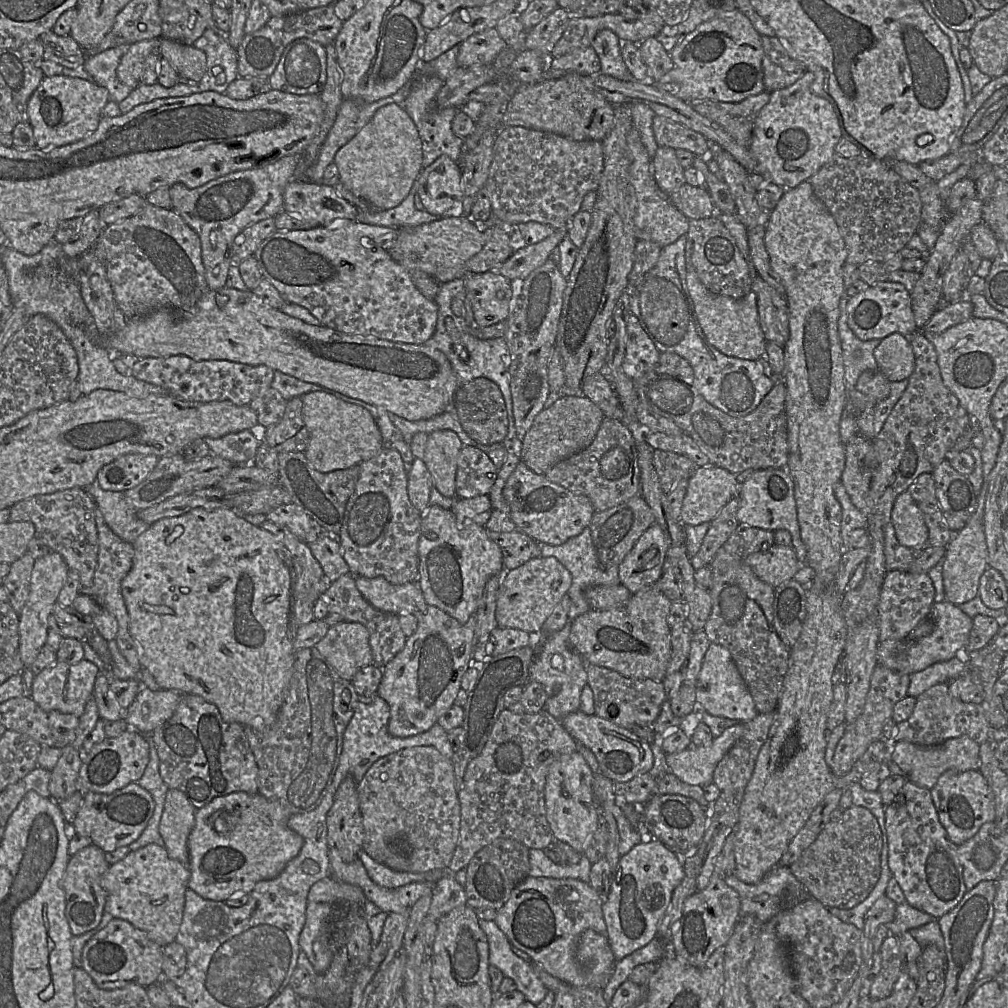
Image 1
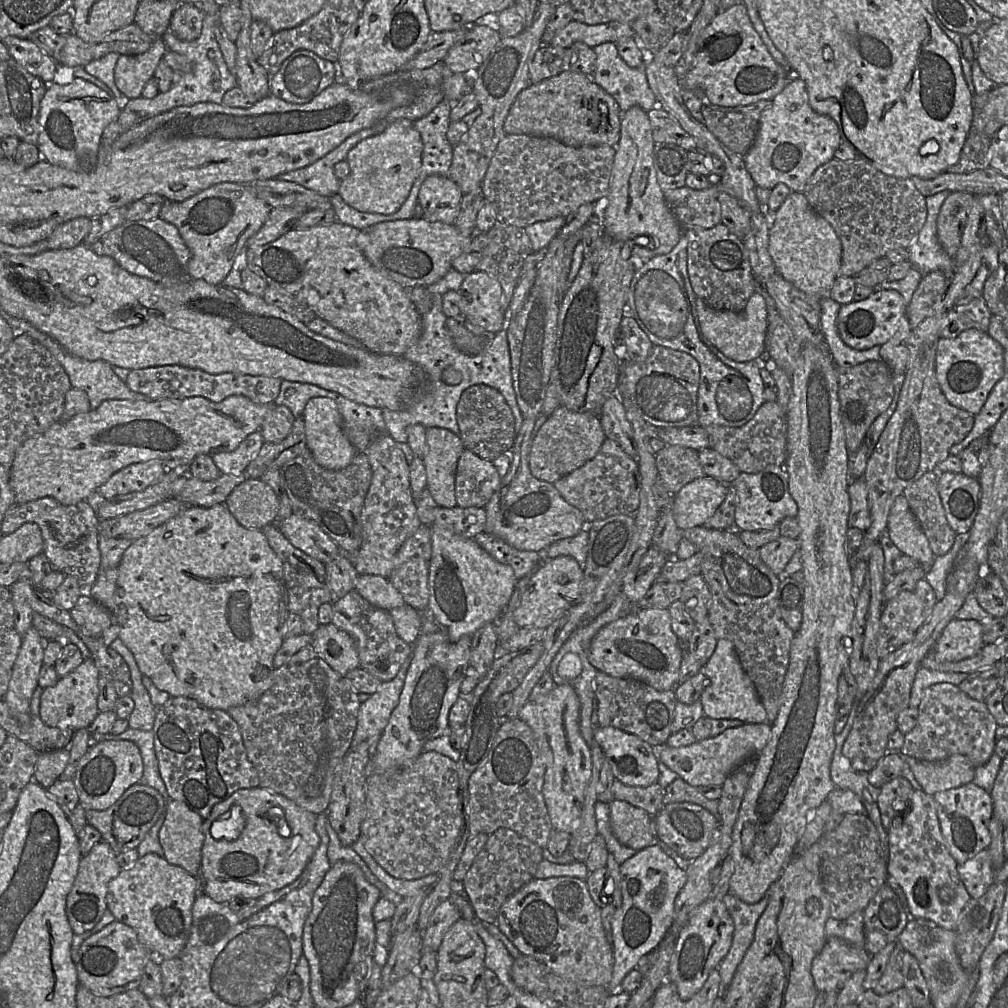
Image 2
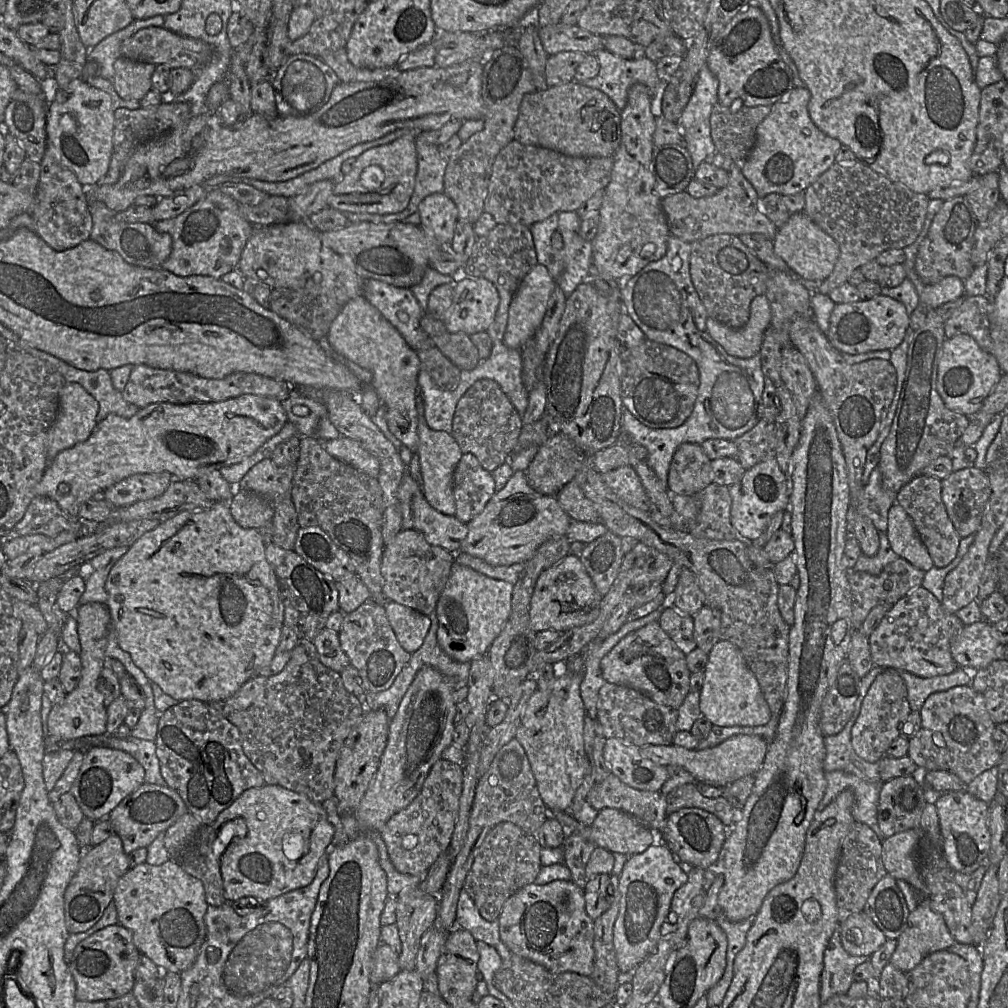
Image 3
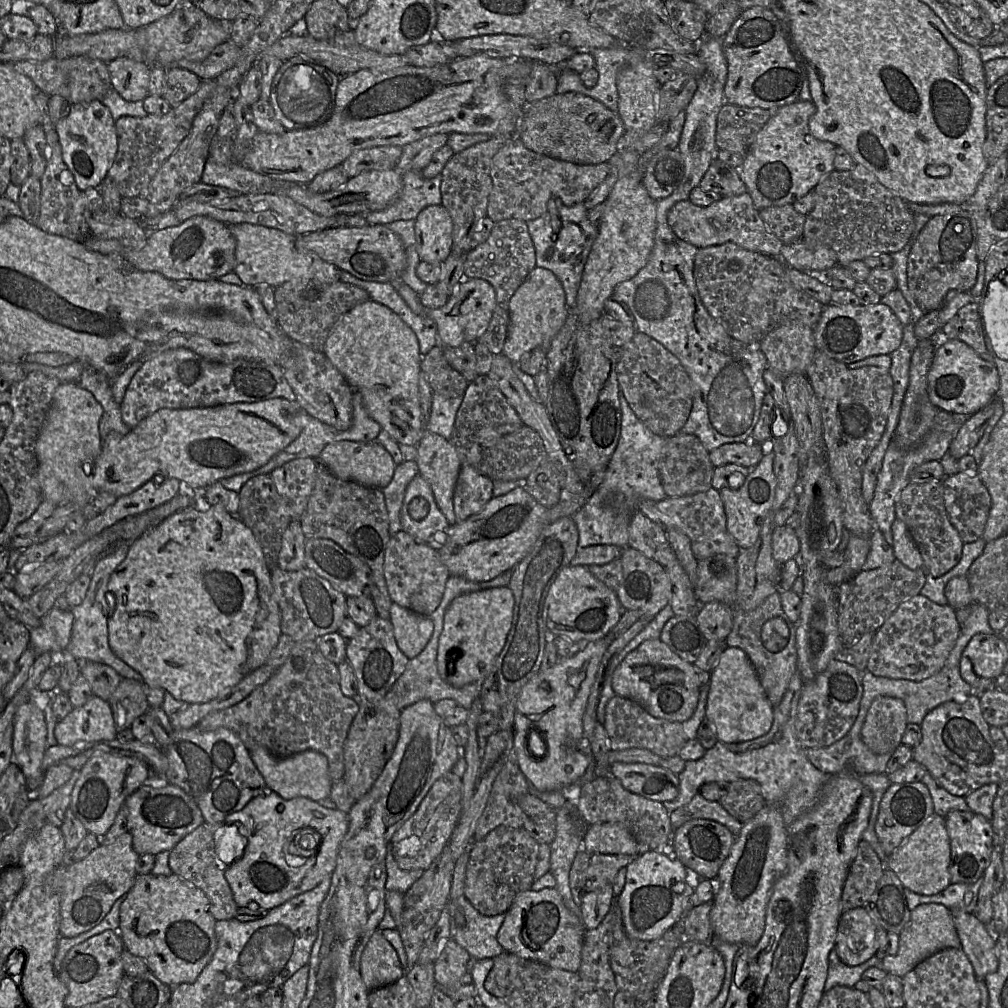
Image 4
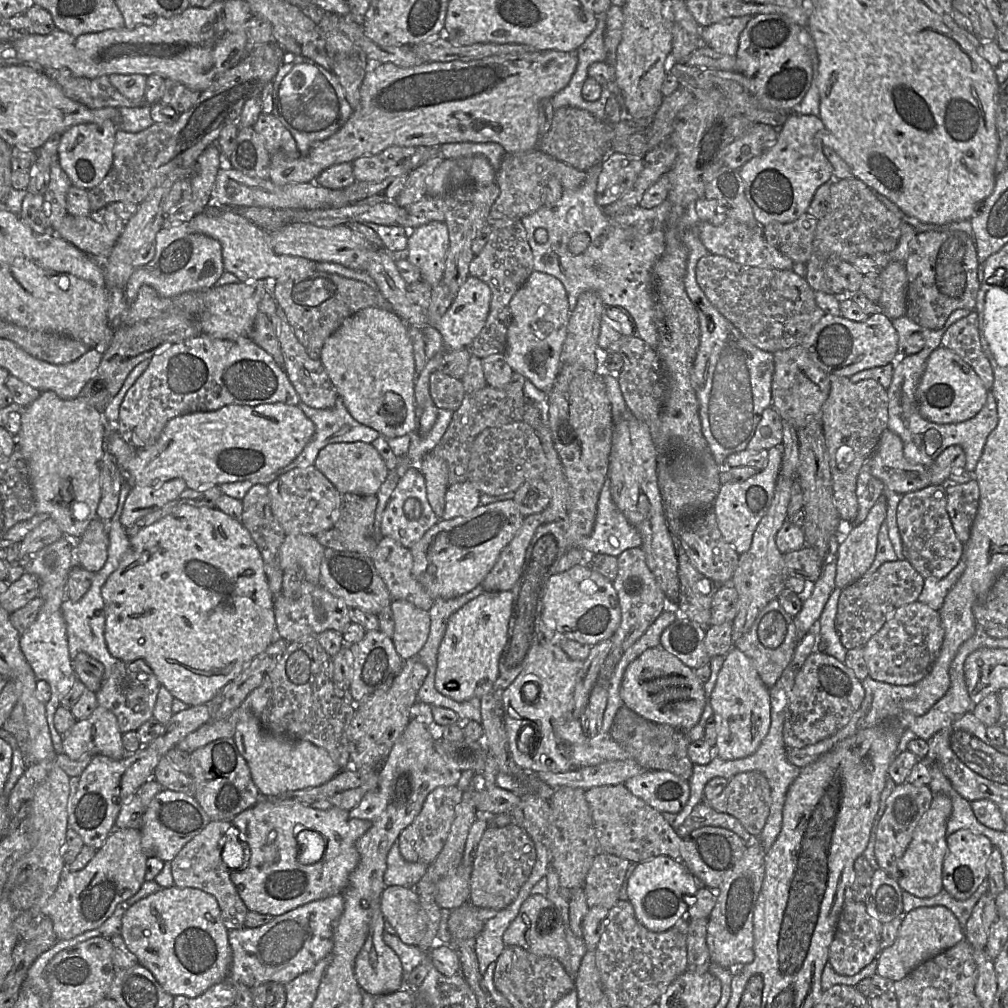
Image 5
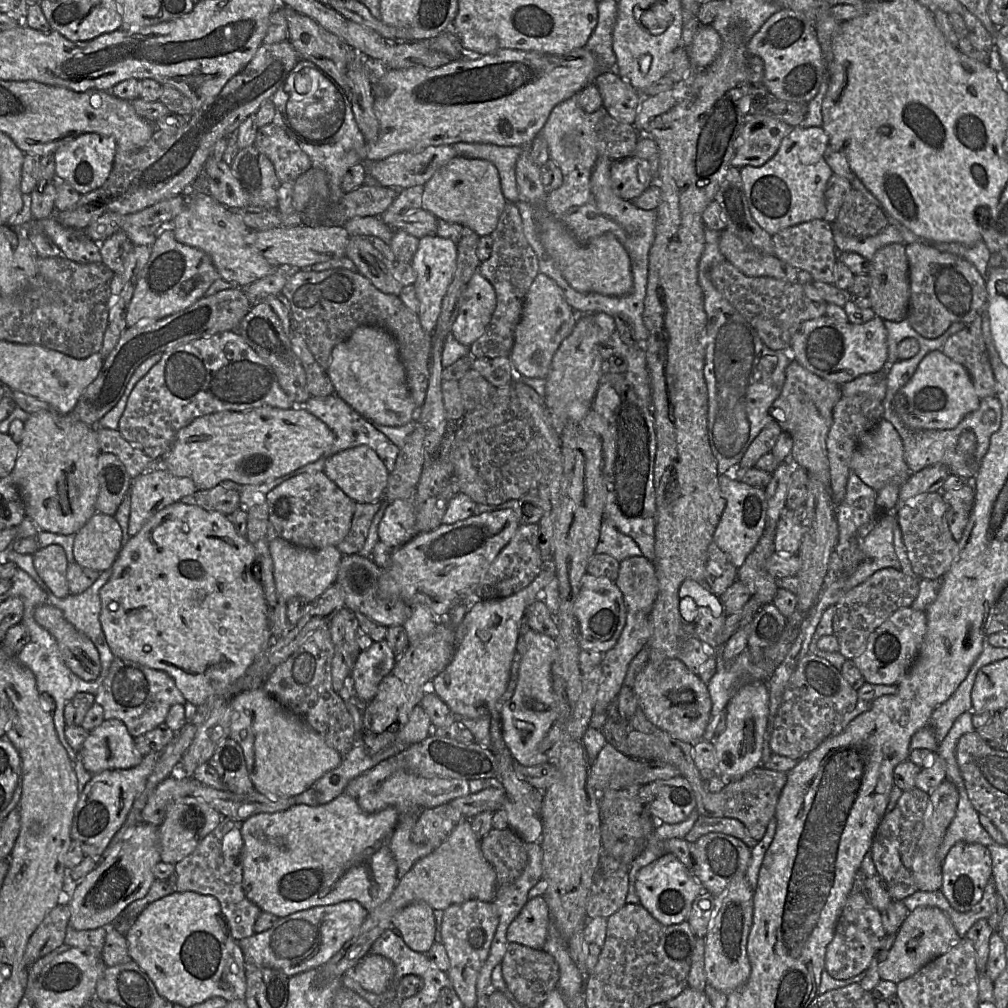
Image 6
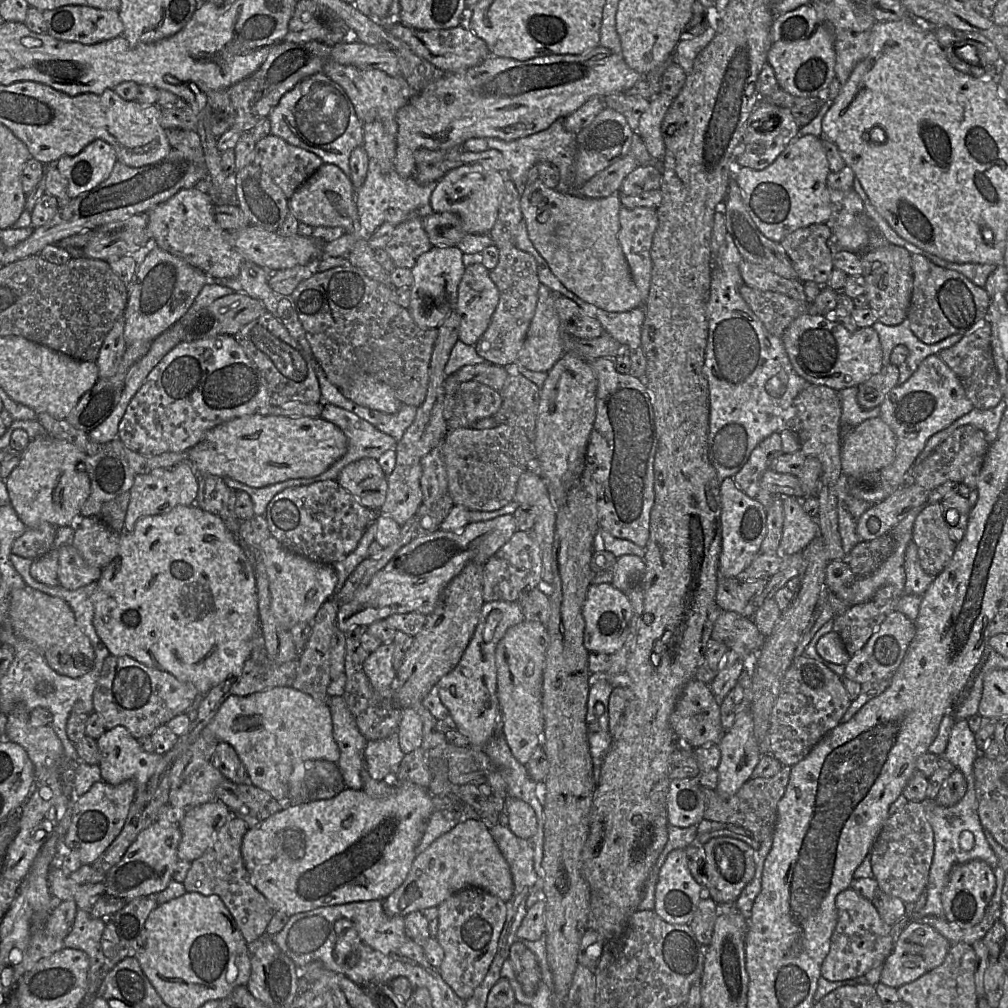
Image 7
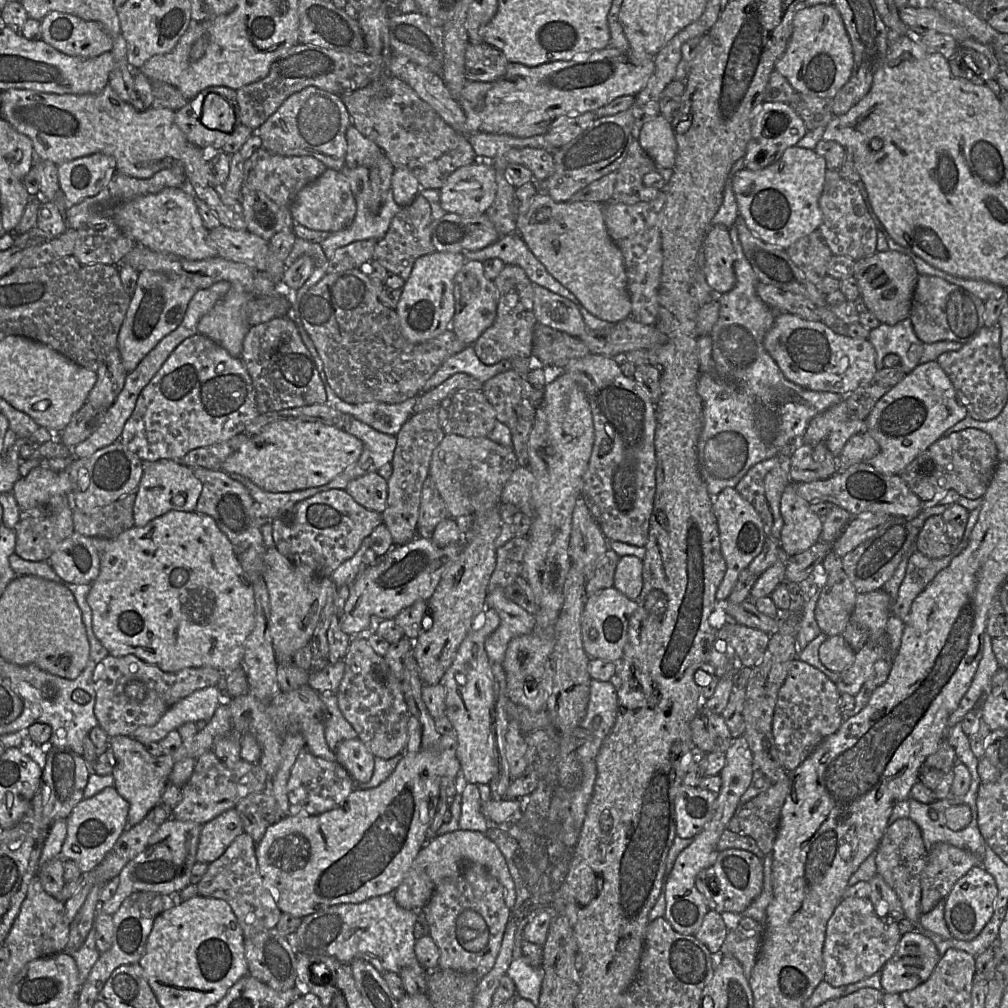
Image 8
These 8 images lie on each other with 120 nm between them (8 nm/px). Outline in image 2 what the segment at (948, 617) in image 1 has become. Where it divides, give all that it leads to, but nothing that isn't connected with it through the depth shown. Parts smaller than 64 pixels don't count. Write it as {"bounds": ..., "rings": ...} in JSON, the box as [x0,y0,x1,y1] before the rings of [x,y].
{"bounds":[932,617,984,662],"rings":[[[955,617],[944,628],[932,650],[937,661],[955,662],[975,656],[984,645],[980,621]]]}

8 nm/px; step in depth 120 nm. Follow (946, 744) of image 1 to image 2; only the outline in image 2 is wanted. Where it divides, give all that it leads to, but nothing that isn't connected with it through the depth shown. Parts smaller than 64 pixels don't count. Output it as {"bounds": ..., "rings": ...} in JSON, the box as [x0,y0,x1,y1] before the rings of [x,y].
{"bounds":[904,754,975,795],"rings":[[[961,754],[934,762],[910,756],[905,756],[904,759],[923,791],[929,795],[970,783],[975,774],[975,766]]]}

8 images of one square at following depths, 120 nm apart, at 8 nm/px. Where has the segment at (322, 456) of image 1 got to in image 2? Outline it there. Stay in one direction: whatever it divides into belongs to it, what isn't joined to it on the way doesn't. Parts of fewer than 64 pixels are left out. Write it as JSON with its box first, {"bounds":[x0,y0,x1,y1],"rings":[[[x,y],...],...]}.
{"bounds":[303,397,356,470],"rings":[[[327,397],[311,398],[303,411],[306,447],[315,462],[327,470],[341,470],[347,467],[356,455],[356,449],[343,432],[342,416],[334,400]]]}

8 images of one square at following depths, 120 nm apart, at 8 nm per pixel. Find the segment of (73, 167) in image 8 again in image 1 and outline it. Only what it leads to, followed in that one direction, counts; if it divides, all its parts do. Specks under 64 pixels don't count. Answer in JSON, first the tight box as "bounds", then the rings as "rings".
{"bounds":[27,75,109,150],"rings":[[[63,75],[45,76],[30,97],[27,108],[36,147],[49,150],[87,137],[97,129],[109,100],[108,90],[96,83]]]}

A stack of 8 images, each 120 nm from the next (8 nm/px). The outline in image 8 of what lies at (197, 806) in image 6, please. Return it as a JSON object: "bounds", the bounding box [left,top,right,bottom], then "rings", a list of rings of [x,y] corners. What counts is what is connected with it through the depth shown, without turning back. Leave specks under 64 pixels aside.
{"bounds":[196,808,244,863],"rings":[[[235,808],[221,813],[214,819],[202,824],[196,860],[211,863],[218,859],[244,831],[243,823]]]}

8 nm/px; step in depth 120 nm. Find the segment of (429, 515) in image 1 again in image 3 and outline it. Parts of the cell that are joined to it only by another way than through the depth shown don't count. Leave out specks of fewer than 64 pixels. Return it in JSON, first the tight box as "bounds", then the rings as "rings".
{"bounds":[435,562,513,662],"rings":[[[455,562],[435,609],[437,640],[442,650],[458,662],[486,655],[511,614],[513,587]]]}

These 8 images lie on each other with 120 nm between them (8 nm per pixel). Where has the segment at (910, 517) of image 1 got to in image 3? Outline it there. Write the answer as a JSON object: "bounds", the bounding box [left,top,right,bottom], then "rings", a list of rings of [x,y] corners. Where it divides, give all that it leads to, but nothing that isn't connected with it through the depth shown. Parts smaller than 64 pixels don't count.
{"bounds":[887,502,934,572],"rings":[[[895,502],[889,510],[887,535],[892,549],[901,558],[924,572],[934,566],[911,518],[898,502]]]}

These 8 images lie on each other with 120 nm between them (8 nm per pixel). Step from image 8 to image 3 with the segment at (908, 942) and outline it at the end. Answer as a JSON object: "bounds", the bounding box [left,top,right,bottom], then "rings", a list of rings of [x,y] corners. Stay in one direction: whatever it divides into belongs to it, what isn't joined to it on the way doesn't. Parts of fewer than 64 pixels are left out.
{"bounds":[890,900,955,974],"rings":[[[922,900],[917,909],[909,913],[907,927],[897,940],[897,948],[890,963],[909,974],[926,956],[937,951],[947,950],[955,942],[942,915],[932,910],[927,900]]]}

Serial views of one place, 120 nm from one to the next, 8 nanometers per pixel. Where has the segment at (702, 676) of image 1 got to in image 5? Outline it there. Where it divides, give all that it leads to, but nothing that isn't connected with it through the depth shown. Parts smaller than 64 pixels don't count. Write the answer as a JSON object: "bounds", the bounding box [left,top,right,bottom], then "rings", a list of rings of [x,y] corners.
{"bounds":[710,647,770,760],"rings":[[[733,647],[725,655],[710,703],[717,725],[714,755],[734,760],[753,754],[770,729],[770,689],[762,682],[749,658],[737,648]]]}

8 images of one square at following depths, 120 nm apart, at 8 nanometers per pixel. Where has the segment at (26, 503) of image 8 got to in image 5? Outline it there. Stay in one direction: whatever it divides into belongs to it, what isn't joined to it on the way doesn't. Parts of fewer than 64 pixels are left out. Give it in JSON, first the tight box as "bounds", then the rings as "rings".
{"bounds":[16,391,106,538],"rings":[[[43,391],[40,397],[22,409],[20,430],[16,436],[16,447],[21,451],[28,467],[29,479],[36,504],[36,512],[54,520],[64,536],[80,538],[90,522],[97,517],[101,498],[100,468],[106,452],[105,427],[101,413],[91,406],[83,396],[65,400],[54,391]]]}

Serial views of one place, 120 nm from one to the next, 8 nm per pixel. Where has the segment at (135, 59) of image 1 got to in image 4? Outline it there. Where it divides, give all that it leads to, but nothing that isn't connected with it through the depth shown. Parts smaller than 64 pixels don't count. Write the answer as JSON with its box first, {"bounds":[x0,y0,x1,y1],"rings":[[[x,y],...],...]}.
{"bounds":[108,57,151,101],"rings":[[[119,57],[108,63],[111,84],[126,101],[144,101],[149,95],[151,69],[143,62],[128,57]]]}

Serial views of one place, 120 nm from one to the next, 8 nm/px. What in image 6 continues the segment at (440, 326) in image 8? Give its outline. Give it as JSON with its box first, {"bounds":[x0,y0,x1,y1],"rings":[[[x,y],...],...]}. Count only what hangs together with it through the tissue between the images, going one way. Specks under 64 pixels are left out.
{"bounds":[411,235,457,334],"rings":[[[436,235],[419,239],[419,245],[411,265],[416,273],[414,287],[419,300],[418,318],[425,332],[432,334],[441,311],[442,300],[453,280],[456,269],[457,245],[454,241]]]}

